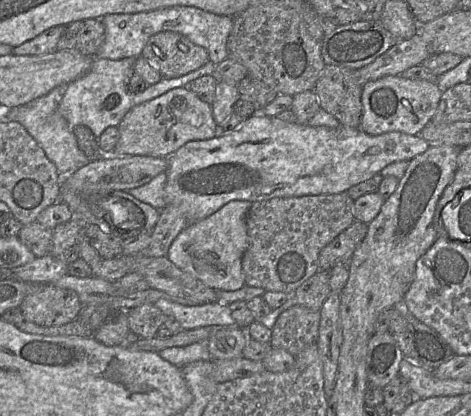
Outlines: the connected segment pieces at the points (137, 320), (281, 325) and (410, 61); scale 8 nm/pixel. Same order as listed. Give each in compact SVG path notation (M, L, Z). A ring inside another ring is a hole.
M143 304L128 310L130 331L141 339L155 338L165 319L166 315L155 304Z
M295 305L283 312L273 329L270 345L288 351L294 357L319 338L320 311Z
M417 32L411 38L397 42L371 64L355 70L355 79L363 86L385 76L401 75L410 67L421 65L429 56L427 43Z

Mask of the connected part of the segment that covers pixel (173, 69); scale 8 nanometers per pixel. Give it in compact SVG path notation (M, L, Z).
M173 31L150 37L142 56L153 63L164 78L177 78L193 72L209 61L207 50Z

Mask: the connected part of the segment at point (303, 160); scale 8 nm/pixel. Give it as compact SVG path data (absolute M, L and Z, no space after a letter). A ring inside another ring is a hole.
M258 112L230 132L219 131L211 139L189 141L172 154L166 170L166 204L178 207L186 216L188 225L212 215L233 200L254 203L272 198L339 194L380 173L391 163L412 160L429 147L430 144L420 135L402 132L369 135L360 128L312 127L287 123L276 116L268 117Z

